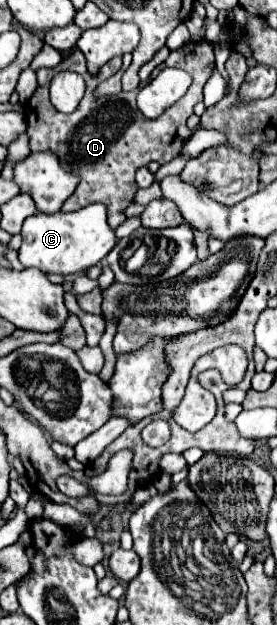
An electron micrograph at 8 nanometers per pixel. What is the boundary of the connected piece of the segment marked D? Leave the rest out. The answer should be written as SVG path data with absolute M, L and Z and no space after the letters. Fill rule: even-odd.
M206 40L186 42L186 46L170 52L166 66L178 66L186 72L192 72L194 82L184 98L180 98L176 104L166 108L164 114L160 114L154 120L146 118L138 110L136 90L122 92L122 94L110 98L110 102L100 102L98 98L94 98L94 88L120 70L120 66L122 66L120 56L112 58L98 72L98 76L92 76L86 70L86 62L82 58L80 50L74 50L70 56L66 56L56 68L40 68L38 70L38 88L36 88L34 96L26 102L26 112L24 112L24 116L28 120L30 150L32 152L56 150L62 166L66 166L68 170L74 170L74 174L78 174L82 178L82 182L78 184L78 190L72 194L70 200L64 202L62 210L72 212L86 204L102 202L108 208L110 226L114 226L114 228L120 226L126 220L124 210L134 202L134 194L138 190L136 178L134 178L136 170L140 166L150 164L152 160L170 162L172 158L176 158L182 152L184 142L190 138L186 120L192 116L192 108L198 102L202 102L202 90L210 78L210 72L214 70L214 62L216 62L214 46ZM62 70L78 72L86 80L86 94L80 100L80 106L76 108L76 112L72 112L72 114L58 112L52 106L50 96L48 96L48 88L50 88L50 80L52 80L54 72L62 72Z

